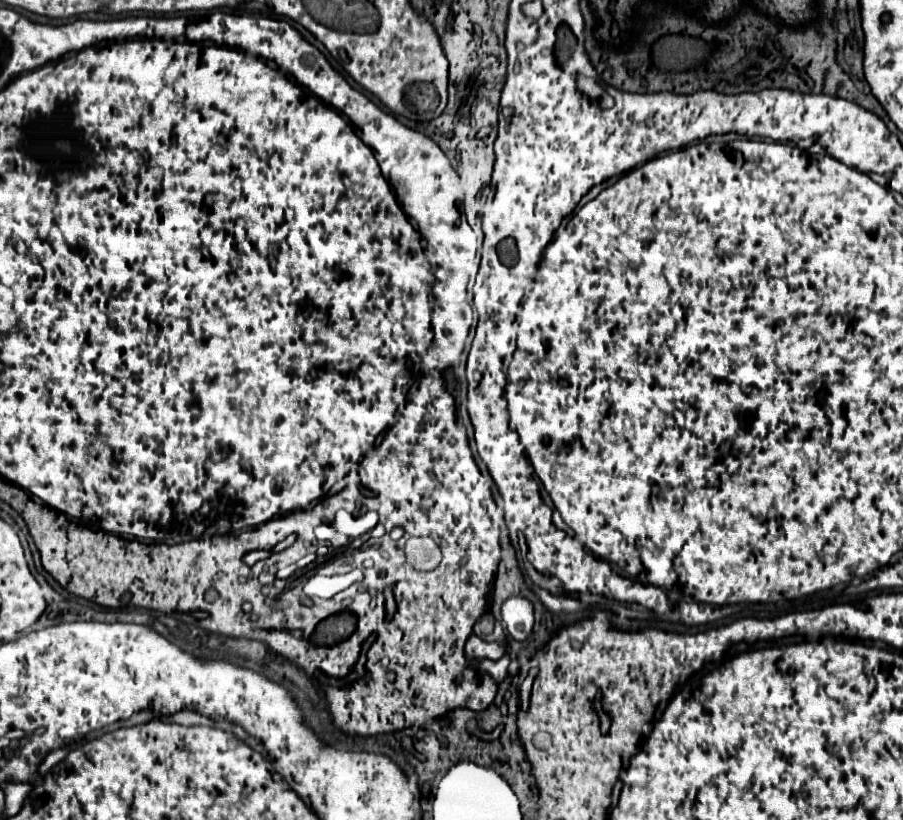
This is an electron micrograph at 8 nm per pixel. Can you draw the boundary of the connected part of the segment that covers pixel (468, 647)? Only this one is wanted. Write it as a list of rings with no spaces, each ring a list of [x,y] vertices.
[[[472,633],[465,644],[464,650],[466,657],[470,660],[474,658],[484,659],[485,649],[483,644],[489,644],[489,643],[484,643],[484,641],[481,638]]]

